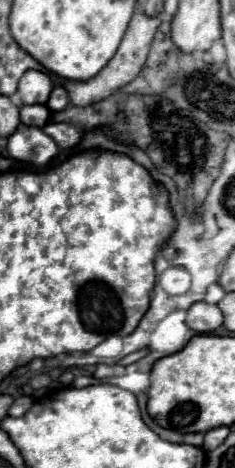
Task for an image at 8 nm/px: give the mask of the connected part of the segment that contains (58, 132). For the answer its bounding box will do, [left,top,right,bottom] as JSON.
[42,122,80,150]

